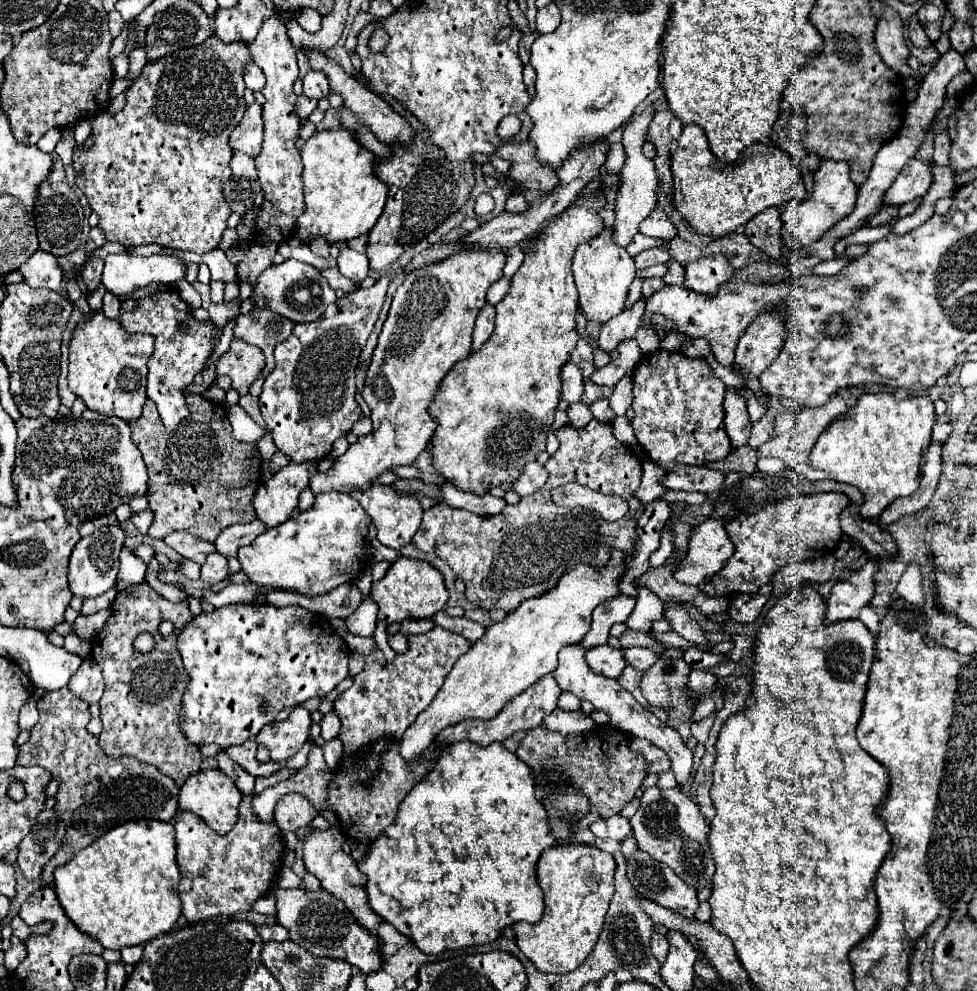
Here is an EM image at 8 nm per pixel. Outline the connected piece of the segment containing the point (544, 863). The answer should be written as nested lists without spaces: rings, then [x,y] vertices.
[[[567,844],[547,848],[541,854],[537,880],[545,894],[543,918],[537,924],[513,924],[517,946],[535,964],[537,970],[567,974],[585,962],[601,934],[605,912],[615,892],[613,876],[613,856],[599,850],[597,846]]]

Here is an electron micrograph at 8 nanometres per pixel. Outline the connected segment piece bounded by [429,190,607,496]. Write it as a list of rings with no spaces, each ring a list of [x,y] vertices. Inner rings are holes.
[[[603,190],[581,194],[579,204],[571,204],[553,224],[549,224],[531,252],[525,252],[525,262],[511,278],[509,294],[495,306],[495,330],[489,340],[475,352],[471,352],[463,362],[457,362],[439,386],[429,414],[435,418],[435,434],[431,436],[431,456],[433,466],[445,482],[451,482],[463,492],[475,496],[485,496],[489,488],[503,484],[513,484],[523,468],[537,460],[537,454],[545,450],[545,440],[549,426],[553,424],[557,404],[561,400],[559,370],[569,360],[577,344],[577,290],[571,272],[571,258],[579,244],[595,238],[603,230],[603,220],[599,210],[607,204],[607,196],[599,194]]]

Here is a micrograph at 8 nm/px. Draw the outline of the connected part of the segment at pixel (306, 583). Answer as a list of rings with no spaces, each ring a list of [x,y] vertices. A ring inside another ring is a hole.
[[[317,494],[311,508],[259,534],[249,546],[239,548],[237,558],[243,572],[259,586],[297,592],[307,598],[321,596],[345,582],[353,582],[367,564],[365,538],[369,522],[371,518],[367,518],[367,512],[349,494]],[[359,550],[363,550],[363,558]]]

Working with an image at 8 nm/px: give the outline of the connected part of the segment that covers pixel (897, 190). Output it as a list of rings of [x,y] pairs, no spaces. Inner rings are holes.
[[[913,158],[887,188],[883,196],[883,206],[903,206],[921,198],[931,184],[931,164],[923,164],[919,158]]]

